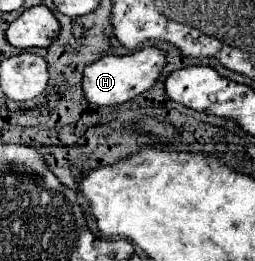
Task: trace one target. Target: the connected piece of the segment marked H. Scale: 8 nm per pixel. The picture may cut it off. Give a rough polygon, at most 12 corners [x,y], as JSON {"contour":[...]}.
{"contour":[[155,46],[103,56],[81,86],[97,106],[123,104],[157,82],[167,54]]}

